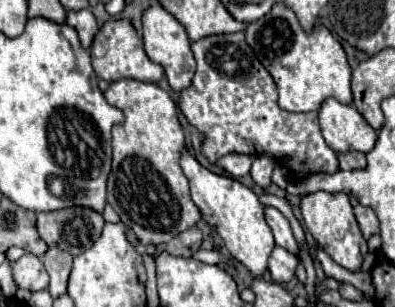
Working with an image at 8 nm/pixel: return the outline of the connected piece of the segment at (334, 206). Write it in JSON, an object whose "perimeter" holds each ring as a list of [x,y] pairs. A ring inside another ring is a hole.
{"perimeter":[[[324,190],[306,194],[300,198],[300,212],[302,212],[304,226],[310,230],[312,238],[318,242],[318,246],[322,246],[336,264],[344,266],[350,272],[358,272],[362,266],[362,258],[368,252],[368,244],[366,244],[360,228],[358,228],[358,222],[354,218],[348,194],[336,196],[336,194],[324,192]]]}

